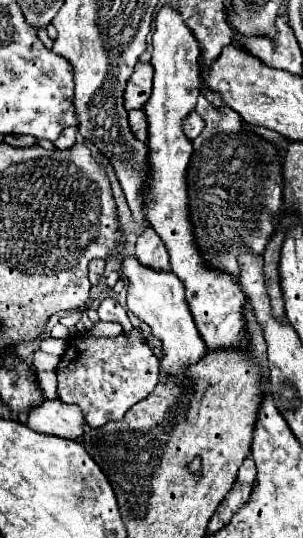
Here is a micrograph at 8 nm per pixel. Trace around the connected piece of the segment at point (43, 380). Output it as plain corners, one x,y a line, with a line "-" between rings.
37,371
37,381
39,387
43,389
45,399
57,399
57,381
53,371

